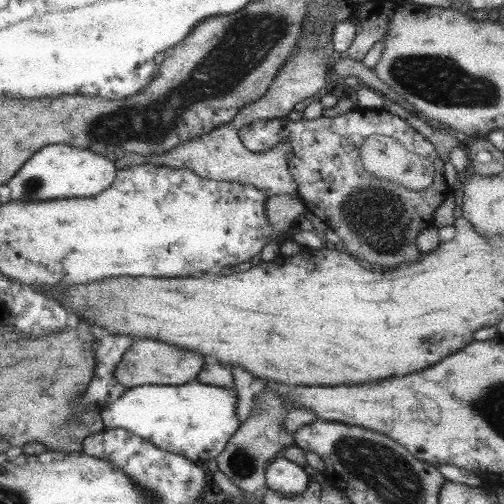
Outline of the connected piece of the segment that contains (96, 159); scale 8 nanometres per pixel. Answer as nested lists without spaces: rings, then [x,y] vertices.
[[[67,144],[42,146],[33,156],[22,164],[7,186],[11,201],[45,201],[55,198],[89,198],[111,186],[116,168],[113,161],[89,150]]]

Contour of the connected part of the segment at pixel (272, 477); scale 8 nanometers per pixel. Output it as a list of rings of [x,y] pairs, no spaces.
[[[283,457],[271,460],[264,472],[265,488],[281,496],[297,496],[303,493],[309,480],[303,467]]]

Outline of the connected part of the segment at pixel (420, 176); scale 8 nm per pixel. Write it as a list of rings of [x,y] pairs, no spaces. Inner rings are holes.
[[[383,135],[368,137],[362,142],[359,156],[363,168],[367,172],[371,172],[373,176],[400,184],[412,191],[427,188],[434,177],[434,166],[429,162],[429,159],[408,152],[401,143],[393,140],[391,137]]]

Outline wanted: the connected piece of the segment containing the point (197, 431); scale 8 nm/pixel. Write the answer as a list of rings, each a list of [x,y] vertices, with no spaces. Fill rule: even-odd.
[[[194,380],[179,386],[145,385],[125,389],[119,398],[106,402],[98,413],[102,419],[104,430],[124,429],[149,441],[159,450],[178,454],[193,462],[197,460],[205,462],[209,458],[215,459],[220,454],[225,448],[228,438],[231,438],[231,435],[240,426],[241,423],[233,413],[236,401],[237,396],[233,395],[229,389],[203,385]]]

